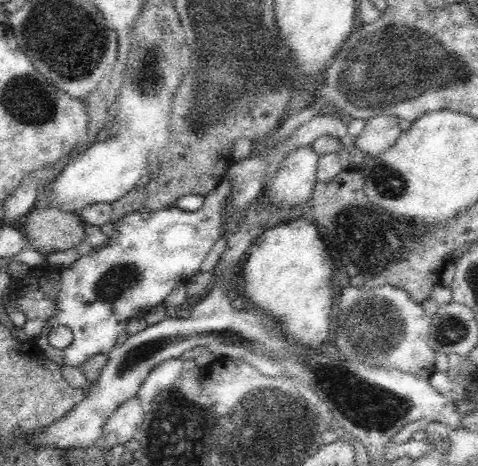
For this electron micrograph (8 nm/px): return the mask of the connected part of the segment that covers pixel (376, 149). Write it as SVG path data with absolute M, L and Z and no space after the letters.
M380 114L366 121L365 128L354 142L364 155L376 156L392 147L401 134L398 118Z

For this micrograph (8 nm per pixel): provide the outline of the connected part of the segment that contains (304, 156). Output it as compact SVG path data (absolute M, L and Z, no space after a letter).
M312 146L298 148L282 162L278 172L274 174L271 181L270 191L266 194L268 199L276 208L294 208L306 206L310 202L315 185L317 184L317 165L319 157L314 153Z

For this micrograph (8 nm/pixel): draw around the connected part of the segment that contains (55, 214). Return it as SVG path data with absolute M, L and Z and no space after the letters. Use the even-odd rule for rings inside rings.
M40 206L26 218L24 235L27 246L43 255L74 248L84 241L86 222L76 213Z

